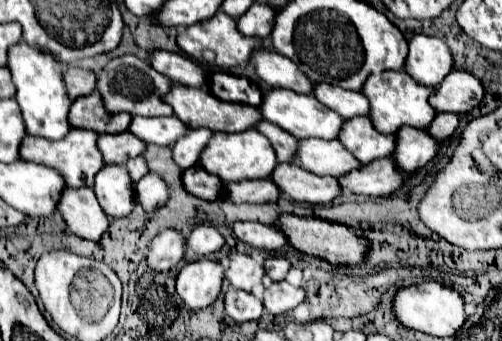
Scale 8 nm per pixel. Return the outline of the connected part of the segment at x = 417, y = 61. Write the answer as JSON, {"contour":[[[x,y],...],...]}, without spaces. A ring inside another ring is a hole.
{"contour":[[[415,35],[409,41],[405,71],[423,85],[439,85],[453,69],[453,55],[447,43],[429,35]]]}

